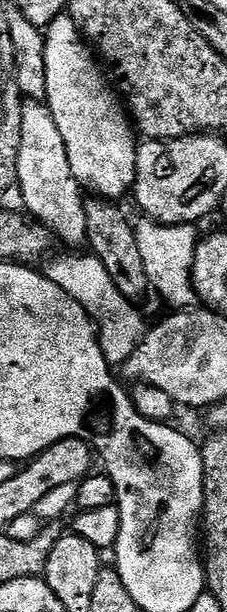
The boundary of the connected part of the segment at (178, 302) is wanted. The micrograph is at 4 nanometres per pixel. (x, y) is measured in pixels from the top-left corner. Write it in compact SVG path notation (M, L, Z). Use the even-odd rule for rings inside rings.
M142 220L136 223L135 235L141 260L145 263L151 290L158 293L170 309L190 309L198 305L198 294L191 282L191 266L199 243L198 227L194 223L158 223Z

